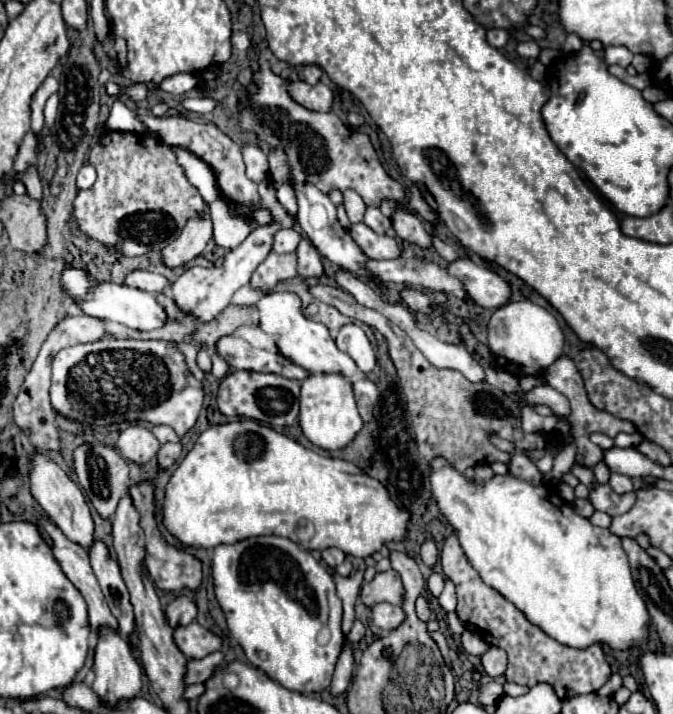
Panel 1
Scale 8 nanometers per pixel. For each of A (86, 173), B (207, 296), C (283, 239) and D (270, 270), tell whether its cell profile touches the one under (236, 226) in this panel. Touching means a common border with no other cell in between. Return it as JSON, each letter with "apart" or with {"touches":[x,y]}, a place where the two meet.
{"A":"apart","B":{"touches":[242,240]},"C":"apart","D":"apart"}

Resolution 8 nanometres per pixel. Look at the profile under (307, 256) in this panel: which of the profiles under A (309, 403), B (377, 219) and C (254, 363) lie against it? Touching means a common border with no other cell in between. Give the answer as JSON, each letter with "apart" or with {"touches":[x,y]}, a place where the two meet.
{"A":"apart","B":"apart","C":"apart"}

